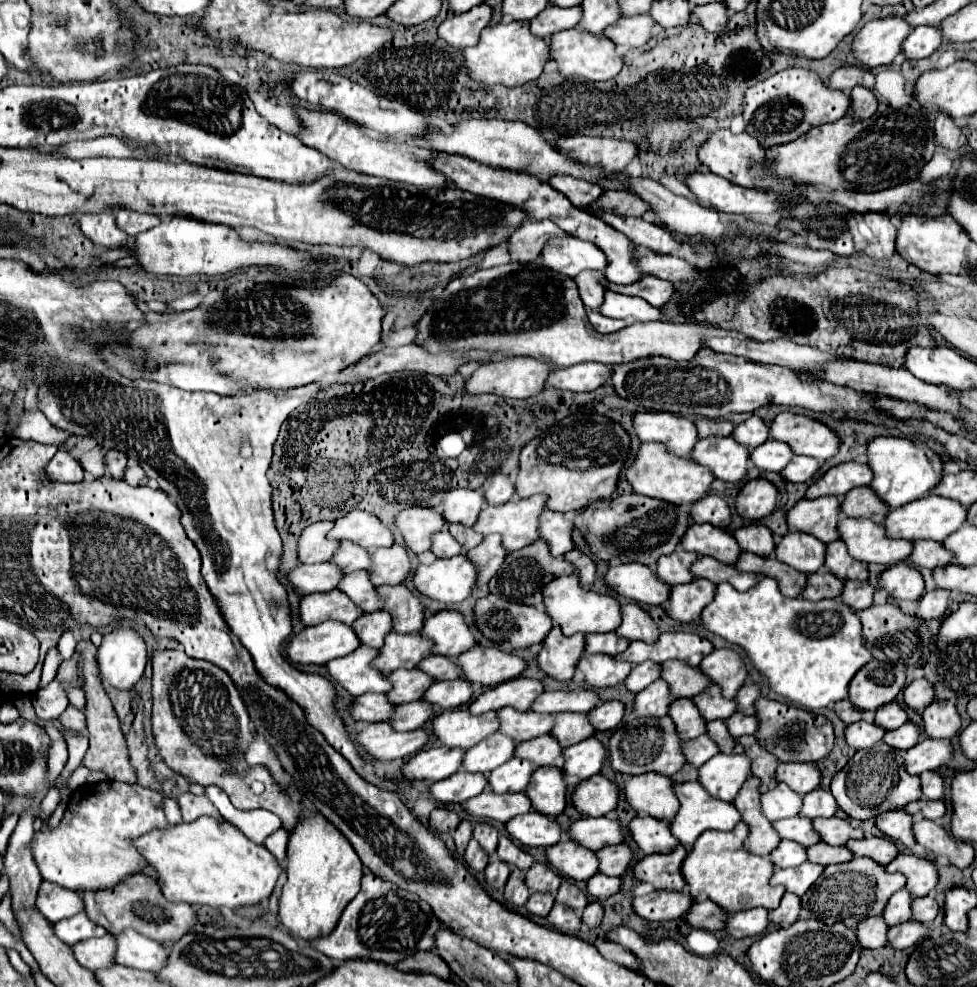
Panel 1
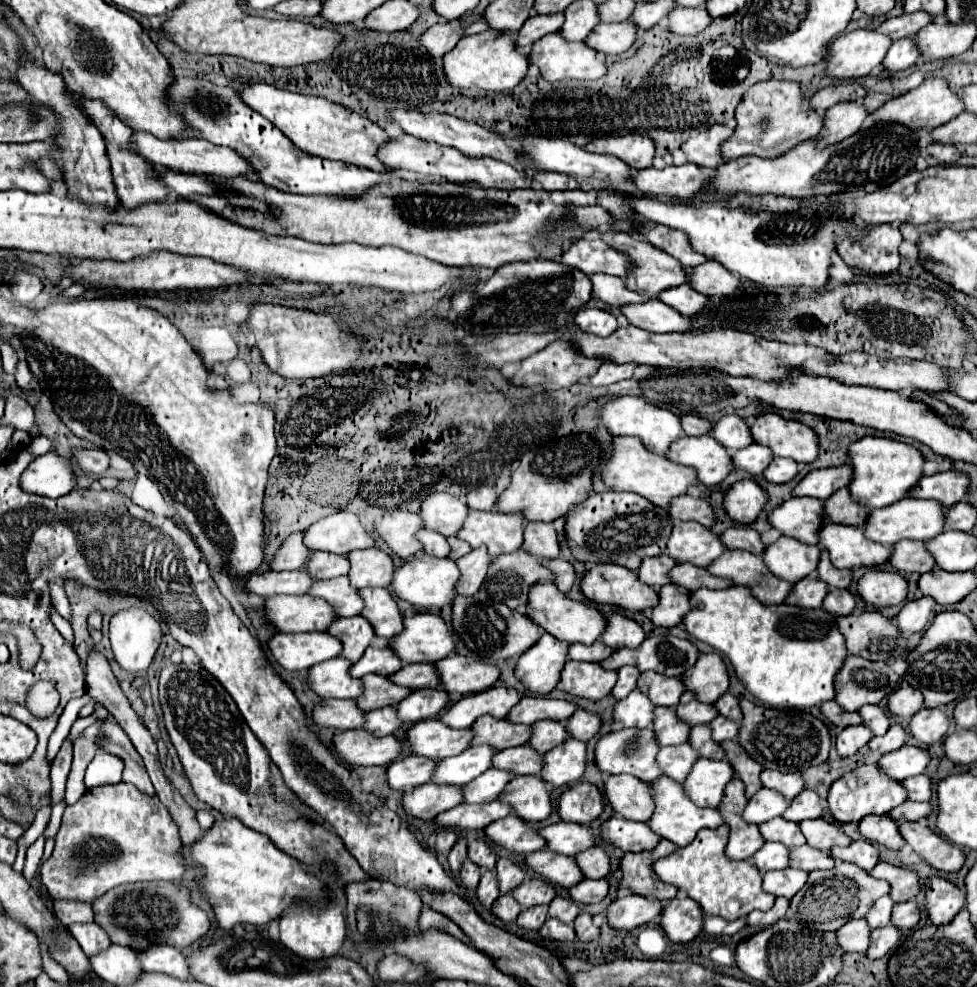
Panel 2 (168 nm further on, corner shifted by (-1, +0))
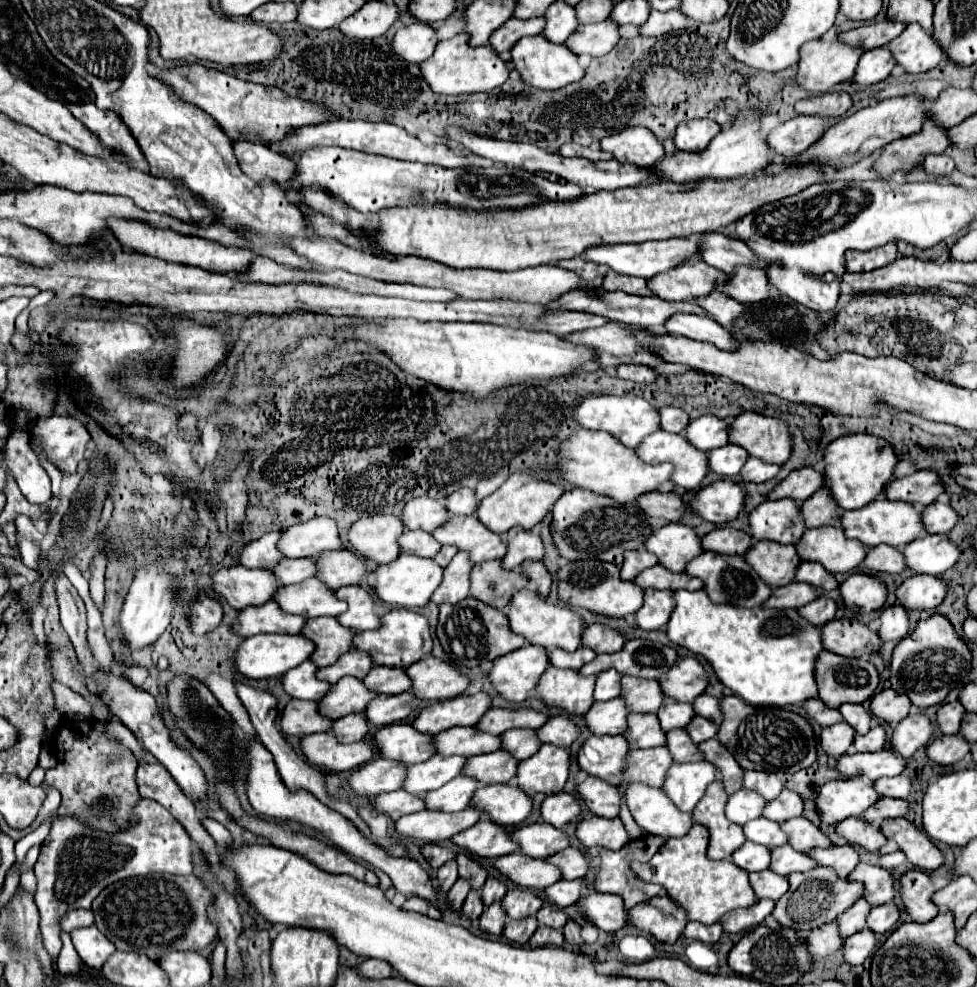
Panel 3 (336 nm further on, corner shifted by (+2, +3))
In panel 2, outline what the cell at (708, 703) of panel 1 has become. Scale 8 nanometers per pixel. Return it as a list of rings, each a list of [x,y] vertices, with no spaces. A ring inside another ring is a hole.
[[[690,690],[680,698],[680,704],[676,706],[676,714],[680,720],[688,722],[690,726],[708,724],[708,722],[712,722],[712,718],[718,716],[714,704],[696,702],[696,694],[692,694]]]

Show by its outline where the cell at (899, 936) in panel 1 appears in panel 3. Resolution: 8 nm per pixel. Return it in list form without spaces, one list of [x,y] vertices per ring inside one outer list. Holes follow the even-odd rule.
[[[865,929],[865,931],[859,931],[851,937],[845,939],[843,943],[843,959],[849,963],[849,965],[861,965],[877,947],[877,937],[873,931]]]

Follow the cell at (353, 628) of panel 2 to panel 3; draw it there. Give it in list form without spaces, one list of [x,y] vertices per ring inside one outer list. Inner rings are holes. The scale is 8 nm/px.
[[[315,617],[307,619],[301,635],[313,641],[315,651],[309,661],[317,663],[317,667],[327,667],[339,659],[339,655],[351,649],[353,633],[351,629],[339,625],[335,617]]]

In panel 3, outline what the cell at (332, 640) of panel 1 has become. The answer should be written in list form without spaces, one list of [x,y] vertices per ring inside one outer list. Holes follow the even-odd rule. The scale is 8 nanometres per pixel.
[[[261,633],[239,643],[233,663],[235,663],[235,669],[247,679],[269,679],[269,677],[281,677],[291,667],[297,667],[299,663],[307,661],[311,653],[313,653],[313,643],[301,635]]]

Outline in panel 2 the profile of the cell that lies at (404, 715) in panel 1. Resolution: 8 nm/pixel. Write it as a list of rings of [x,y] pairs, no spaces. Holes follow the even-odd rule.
[[[386,706],[380,710],[370,710],[366,714],[364,728],[370,730],[374,736],[396,734],[400,726],[402,726],[402,722],[400,722],[400,718],[396,718],[396,710],[392,706]]]

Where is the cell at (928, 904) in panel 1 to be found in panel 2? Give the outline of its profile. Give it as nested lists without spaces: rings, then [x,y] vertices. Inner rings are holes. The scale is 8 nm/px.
[[[908,900],[902,904],[896,904],[896,908],[892,910],[892,924],[900,930],[912,930],[918,926],[922,918],[922,910],[918,906],[916,900]]]

